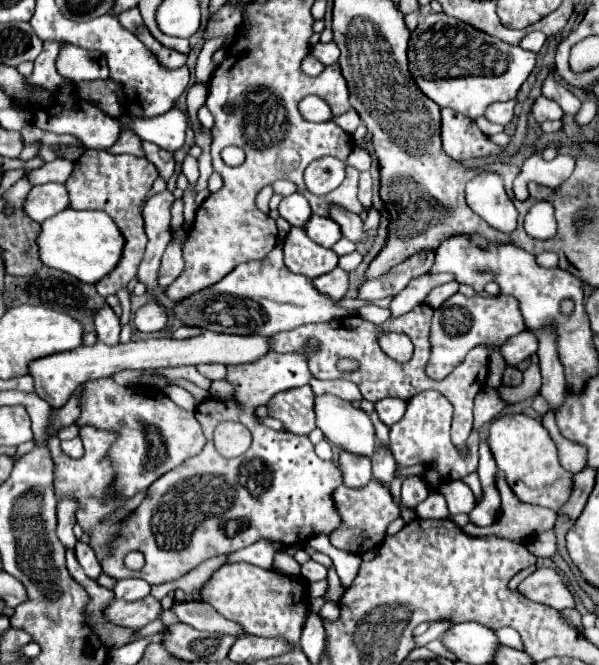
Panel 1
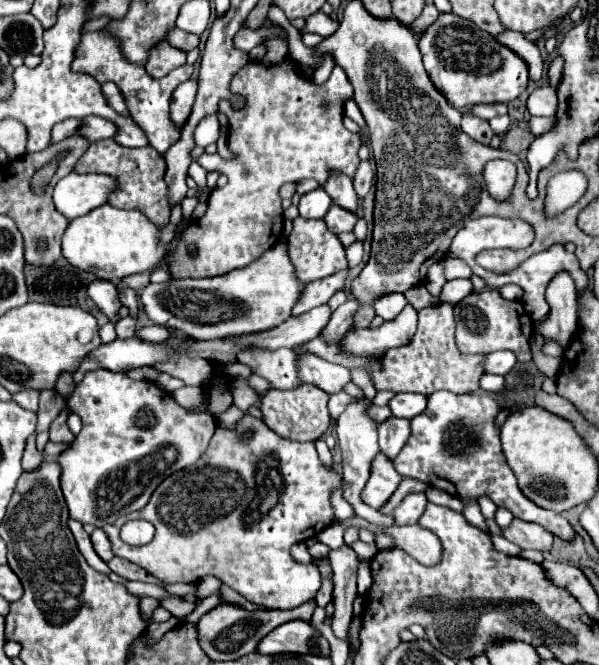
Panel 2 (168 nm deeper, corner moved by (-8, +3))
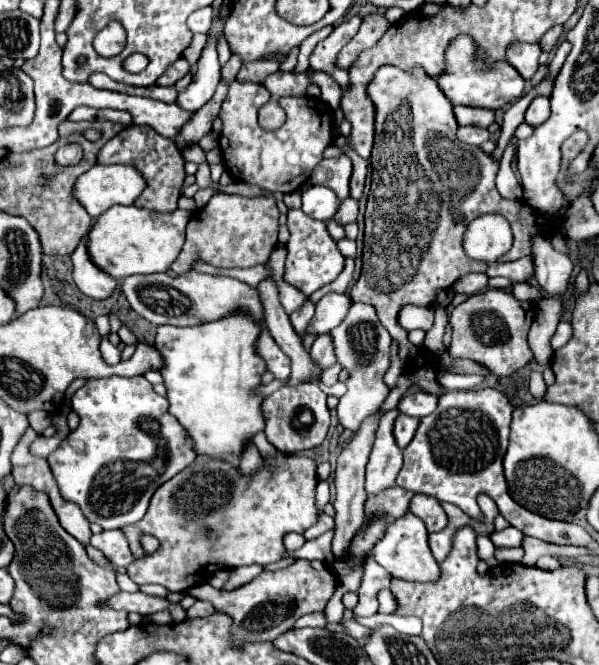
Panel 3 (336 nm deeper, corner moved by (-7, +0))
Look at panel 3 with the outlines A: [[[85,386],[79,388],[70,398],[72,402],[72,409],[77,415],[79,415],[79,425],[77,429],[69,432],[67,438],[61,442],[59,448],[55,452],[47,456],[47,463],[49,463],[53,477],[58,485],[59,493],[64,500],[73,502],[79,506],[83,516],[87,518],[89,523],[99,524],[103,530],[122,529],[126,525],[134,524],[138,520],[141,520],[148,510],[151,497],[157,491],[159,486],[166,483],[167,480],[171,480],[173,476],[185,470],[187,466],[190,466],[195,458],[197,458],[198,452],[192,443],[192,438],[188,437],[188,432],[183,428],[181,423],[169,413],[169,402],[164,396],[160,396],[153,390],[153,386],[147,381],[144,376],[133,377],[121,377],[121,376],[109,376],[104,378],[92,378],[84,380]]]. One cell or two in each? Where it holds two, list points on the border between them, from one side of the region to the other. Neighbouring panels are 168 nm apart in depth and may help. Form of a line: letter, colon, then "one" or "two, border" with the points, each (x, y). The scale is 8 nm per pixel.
A: one

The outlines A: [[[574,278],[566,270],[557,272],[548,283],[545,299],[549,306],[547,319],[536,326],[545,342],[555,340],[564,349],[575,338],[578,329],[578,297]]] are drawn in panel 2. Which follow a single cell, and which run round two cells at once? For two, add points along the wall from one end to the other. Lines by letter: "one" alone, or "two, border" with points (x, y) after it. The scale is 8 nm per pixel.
A: one

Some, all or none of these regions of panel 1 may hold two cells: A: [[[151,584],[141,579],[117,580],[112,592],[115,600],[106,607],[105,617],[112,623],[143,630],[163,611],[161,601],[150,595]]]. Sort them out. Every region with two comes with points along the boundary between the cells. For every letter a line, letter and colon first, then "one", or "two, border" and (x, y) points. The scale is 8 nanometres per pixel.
A: two, border (149, 595), (132, 601), (115, 598)

